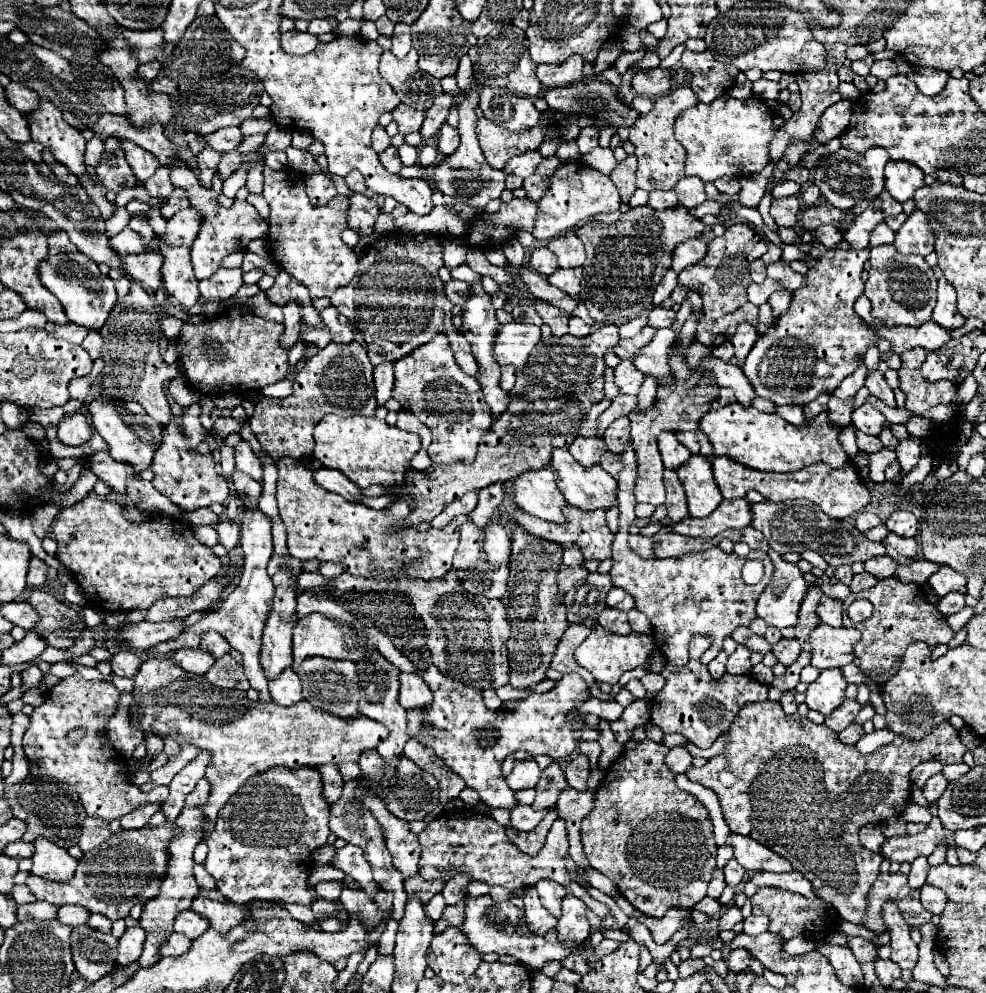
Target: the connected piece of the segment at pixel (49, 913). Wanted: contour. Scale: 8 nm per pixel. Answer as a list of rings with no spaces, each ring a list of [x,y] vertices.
[[[36,901],[27,906],[17,906],[17,918],[21,922],[25,920],[55,920],[57,918],[57,906],[47,901]]]

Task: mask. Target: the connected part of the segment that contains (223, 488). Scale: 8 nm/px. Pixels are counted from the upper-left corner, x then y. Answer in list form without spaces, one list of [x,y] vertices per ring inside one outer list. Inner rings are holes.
[[[193,404],[189,408],[183,408],[183,426],[179,426],[177,420],[173,418],[171,424],[163,428],[161,448],[155,452],[155,458],[151,464],[151,470],[155,474],[151,484],[183,510],[197,510],[213,502],[223,504],[229,498],[229,484],[223,476],[215,472],[213,456],[203,456],[193,452],[201,442],[213,440],[213,434],[201,426],[199,414],[201,414],[201,406]]]

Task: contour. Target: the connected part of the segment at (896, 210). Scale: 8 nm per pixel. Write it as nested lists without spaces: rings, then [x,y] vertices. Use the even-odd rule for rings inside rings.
[[[881,192],[881,202],[883,202],[883,214],[885,216],[895,216],[895,214],[901,214],[903,212],[901,204],[893,202],[893,198],[887,192]]]

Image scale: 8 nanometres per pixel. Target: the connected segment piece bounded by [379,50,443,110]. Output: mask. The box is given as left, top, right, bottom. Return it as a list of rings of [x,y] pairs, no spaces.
[[[385,50],[379,62],[379,74],[391,84],[397,96],[401,96],[403,104],[415,110],[429,110],[443,90],[437,78],[425,76],[425,72],[417,68],[417,58],[419,54],[415,50],[409,50],[405,58],[397,58]]]

